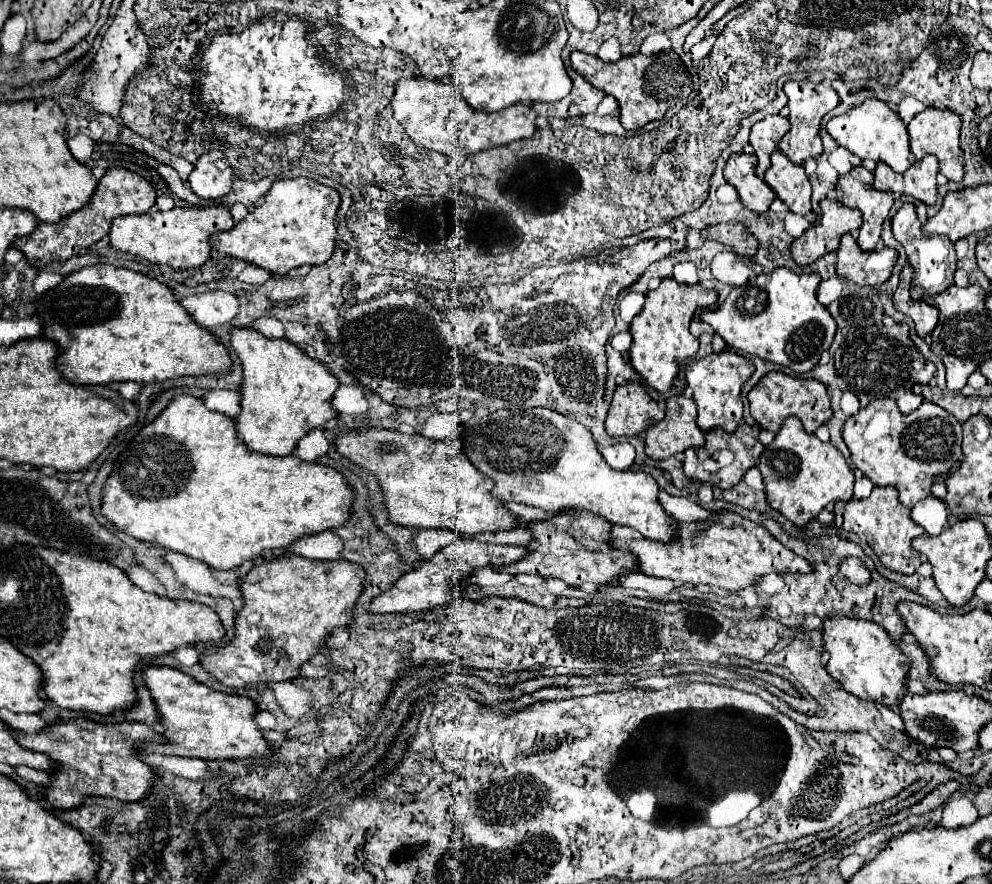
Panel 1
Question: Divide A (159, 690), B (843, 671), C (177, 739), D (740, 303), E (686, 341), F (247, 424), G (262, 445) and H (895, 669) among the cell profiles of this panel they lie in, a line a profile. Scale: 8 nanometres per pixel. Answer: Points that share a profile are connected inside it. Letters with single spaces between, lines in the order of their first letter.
A C
B H
D
E
F G

